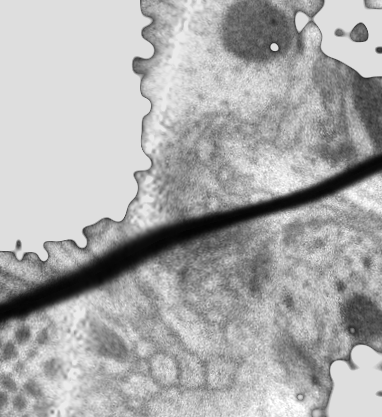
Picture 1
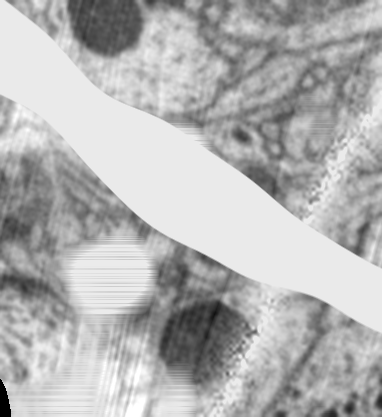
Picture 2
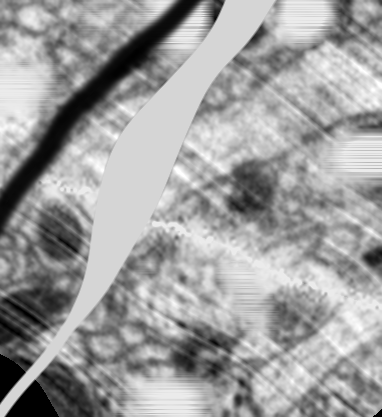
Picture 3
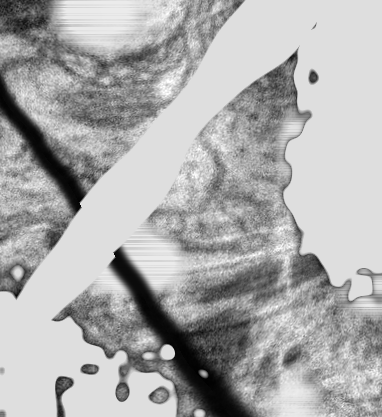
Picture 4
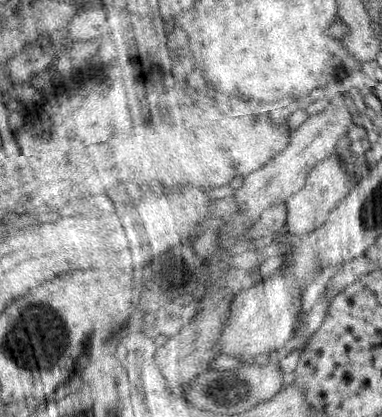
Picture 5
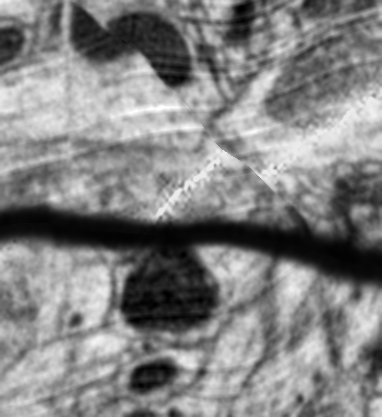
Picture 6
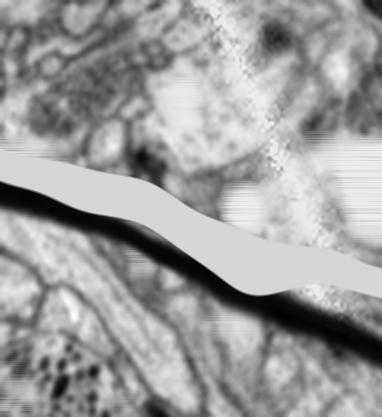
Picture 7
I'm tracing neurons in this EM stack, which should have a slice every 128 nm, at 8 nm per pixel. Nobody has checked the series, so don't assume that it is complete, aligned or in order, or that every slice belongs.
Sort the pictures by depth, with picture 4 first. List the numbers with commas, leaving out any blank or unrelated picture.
4, 6, 2, 1, 7, 5, 3

